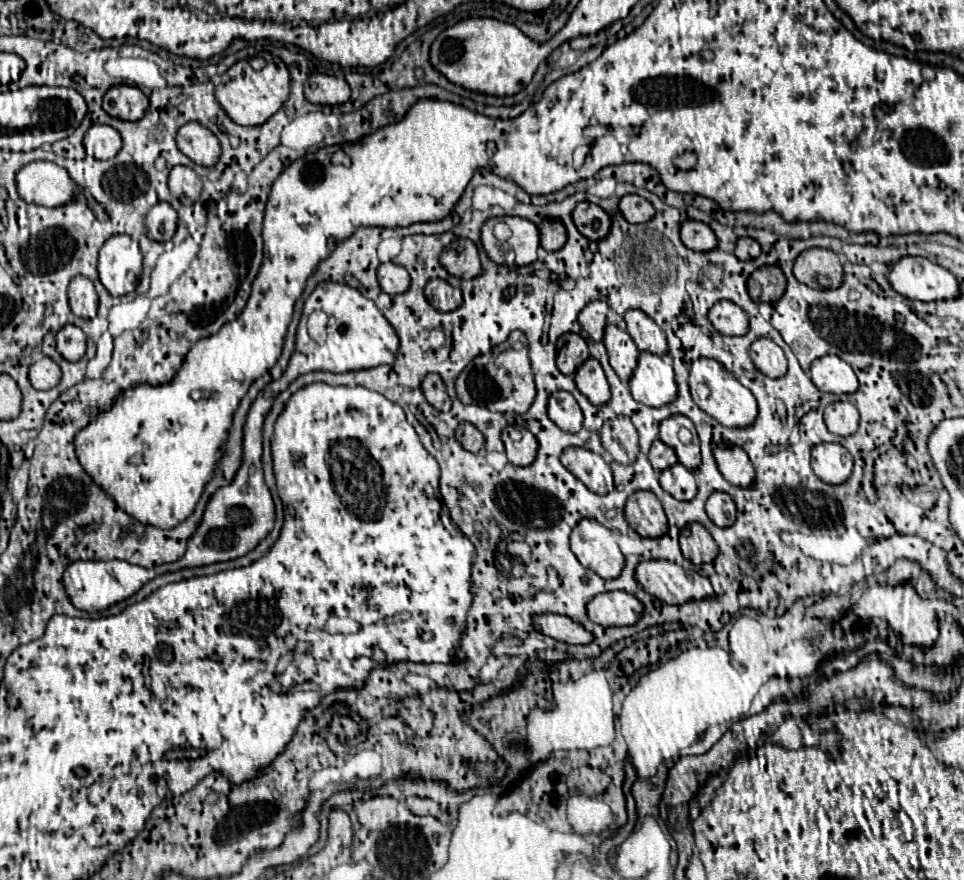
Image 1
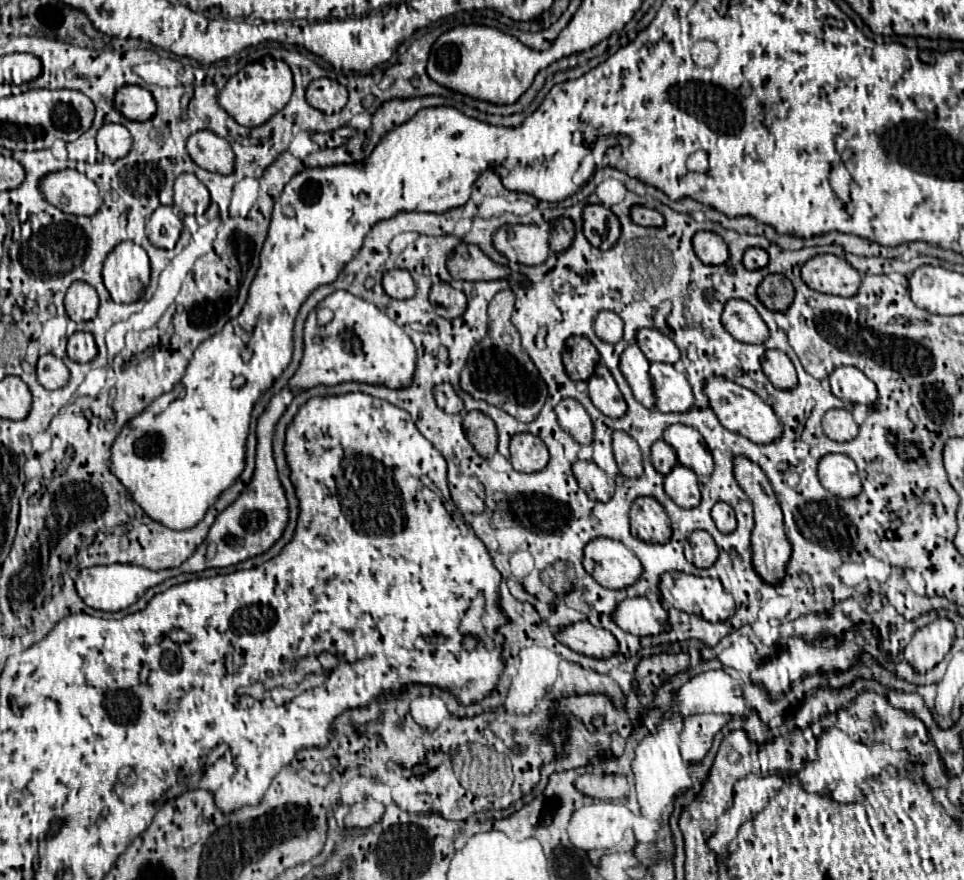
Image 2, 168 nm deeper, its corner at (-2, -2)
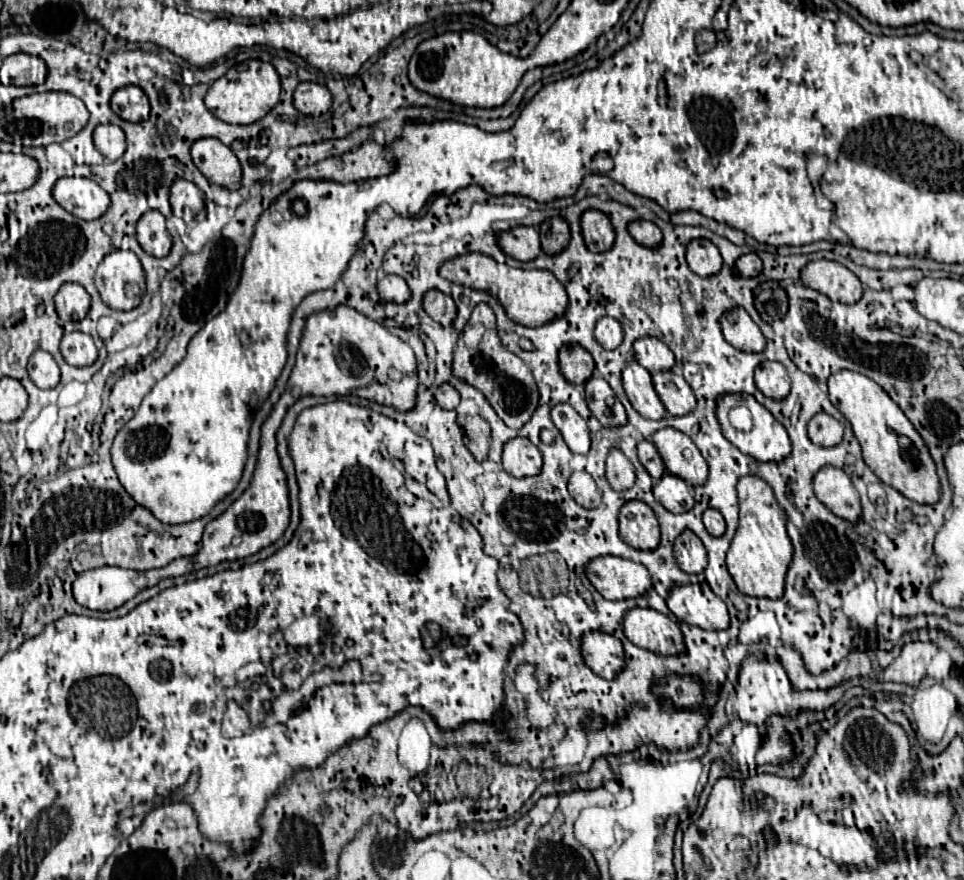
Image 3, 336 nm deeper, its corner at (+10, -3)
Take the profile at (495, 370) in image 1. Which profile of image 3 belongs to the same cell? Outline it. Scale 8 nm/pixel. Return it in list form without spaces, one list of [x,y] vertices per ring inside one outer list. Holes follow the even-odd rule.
[[[485,303],[477,305],[473,309],[467,329],[477,327],[477,325],[485,327],[483,337],[477,347],[465,347],[463,339],[459,339],[457,349],[455,349],[455,357],[453,357],[453,373],[459,379],[477,387],[487,397],[487,401],[497,411],[497,415],[505,421],[507,427],[519,429],[531,419],[531,415],[535,413],[535,409],[539,405],[539,391],[537,391],[535,379],[533,379],[529,367],[515,353],[507,351],[501,345],[501,339],[497,335],[497,327],[495,327],[495,315],[493,315],[491,307],[487,307]]]

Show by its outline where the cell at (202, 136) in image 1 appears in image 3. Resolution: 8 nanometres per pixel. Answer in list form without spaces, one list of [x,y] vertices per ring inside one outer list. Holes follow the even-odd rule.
[[[199,139],[191,147],[195,167],[215,185],[225,189],[241,187],[241,163],[237,155],[219,139]]]

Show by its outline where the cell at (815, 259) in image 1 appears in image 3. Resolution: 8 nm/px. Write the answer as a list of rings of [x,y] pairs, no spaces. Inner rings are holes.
[[[827,259],[807,263],[801,271],[801,281],[807,287],[827,295],[831,301],[839,301],[847,305],[857,303],[863,295],[863,285],[859,277],[841,263]]]

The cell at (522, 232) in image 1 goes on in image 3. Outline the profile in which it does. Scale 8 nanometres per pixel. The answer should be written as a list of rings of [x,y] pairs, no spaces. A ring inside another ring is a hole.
[[[517,227],[509,233],[501,233],[499,239],[503,251],[519,261],[531,261],[541,253],[539,231],[533,227]]]

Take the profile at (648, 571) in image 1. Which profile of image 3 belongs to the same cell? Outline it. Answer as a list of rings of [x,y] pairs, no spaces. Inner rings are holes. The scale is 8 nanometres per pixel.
[[[699,583],[673,587],[667,597],[667,607],[677,619],[701,629],[721,631],[729,627],[729,613],[723,599],[711,591],[705,595]]]

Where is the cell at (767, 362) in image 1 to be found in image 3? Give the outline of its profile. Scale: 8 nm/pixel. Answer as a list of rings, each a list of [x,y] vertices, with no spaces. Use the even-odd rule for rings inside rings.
[[[765,361],[755,369],[755,385],[769,399],[785,399],[791,389],[785,367],[773,361]]]

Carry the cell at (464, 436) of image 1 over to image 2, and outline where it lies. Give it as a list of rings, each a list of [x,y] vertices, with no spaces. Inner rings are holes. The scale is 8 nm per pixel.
[[[467,412],[463,418],[463,430],[479,456],[491,458],[497,452],[497,428],[495,422],[485,414]]]

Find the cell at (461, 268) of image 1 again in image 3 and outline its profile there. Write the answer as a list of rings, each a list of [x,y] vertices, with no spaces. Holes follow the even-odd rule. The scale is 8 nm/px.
[[[467,253],[443,263],[439,273],[441,277],[445,277],[455,285],[463,285],[493,295],[503,305],[507,317],[525,327],[541,327],[545,323],[561,319],[563,311],[567,311],[567,303],[569,303],[567,291],[547,269],[525,271],[525,269],[501,265],[483,253]]]

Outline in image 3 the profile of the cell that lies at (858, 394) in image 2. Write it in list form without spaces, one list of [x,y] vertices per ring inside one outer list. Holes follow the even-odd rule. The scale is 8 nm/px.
[[[857,371],[833,373],[827,385],[831,403],[851,423],[853,433],[861,445],[863,459],[871,467],[871,471],[885,485],[891,485],[893,489],[897,489],[901,495],[905,495],[915,503],[921,505],[937,503],[941,485],[935,471],[935,463],[927,451],[927,445],[923,443],[923,437],[919,435],[919,431],[915,431],[915,427],[899,409],[899,405],[873,379]],[[897,435],[905,435],[905,453],[901,453]]]

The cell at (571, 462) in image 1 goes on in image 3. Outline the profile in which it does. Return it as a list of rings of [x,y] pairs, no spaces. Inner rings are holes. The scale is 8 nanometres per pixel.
[[[577,471],[569,477],[569,493],[585,509],[595,509],[601,505],[601,491],[587,471]]]

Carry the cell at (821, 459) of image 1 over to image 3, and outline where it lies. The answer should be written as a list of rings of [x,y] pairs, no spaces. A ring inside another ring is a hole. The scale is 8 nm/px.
[[[823,467],[813,479],[817,499],[837,517],[857,523],[861,519],[859,493],[845,471],[837,467]]]

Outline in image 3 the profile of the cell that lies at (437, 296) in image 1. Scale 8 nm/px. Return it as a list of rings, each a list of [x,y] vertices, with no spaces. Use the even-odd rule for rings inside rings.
[[[435,289],[427,291],[427,295],[423,299],[423,309],[433,321],[441,323],[443,327],[451,325],[457,315],[457,307],[455,307],[453,299],[441,291],[435,291]]]

